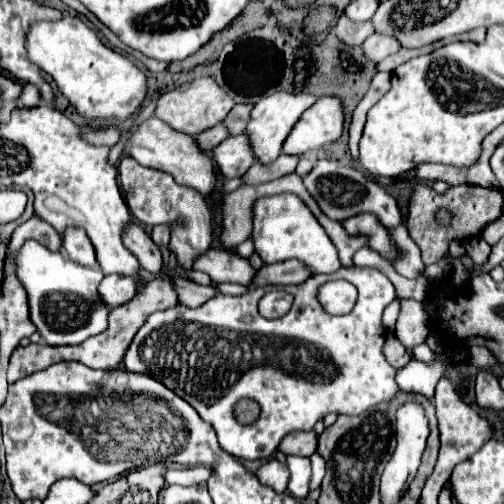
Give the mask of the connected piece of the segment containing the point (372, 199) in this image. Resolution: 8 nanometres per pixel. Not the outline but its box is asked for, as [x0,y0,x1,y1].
[302,160,404,228]

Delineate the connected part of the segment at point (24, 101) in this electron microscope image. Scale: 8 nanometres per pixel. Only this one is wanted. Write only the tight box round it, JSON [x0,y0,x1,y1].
[18,84,40,106]

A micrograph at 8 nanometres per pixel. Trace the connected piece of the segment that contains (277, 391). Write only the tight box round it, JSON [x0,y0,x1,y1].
[122,266,398,460]

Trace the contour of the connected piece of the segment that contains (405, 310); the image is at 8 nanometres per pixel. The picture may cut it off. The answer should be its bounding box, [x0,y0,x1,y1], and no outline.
[394,300,430,348]

